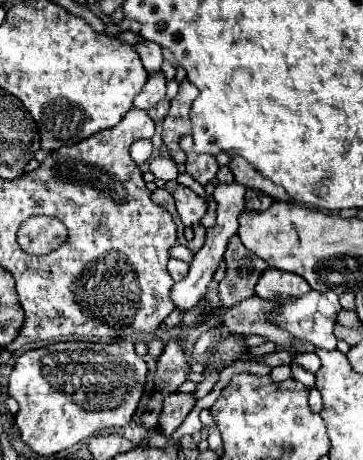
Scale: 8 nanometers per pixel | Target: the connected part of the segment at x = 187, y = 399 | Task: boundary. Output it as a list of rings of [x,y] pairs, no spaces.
[[[170,394],[164,400],[160,420],[158,420],[158,430],[164,436],[170,436],[186,418],[186,414],[194,408],[194,398],[192,394]]]

